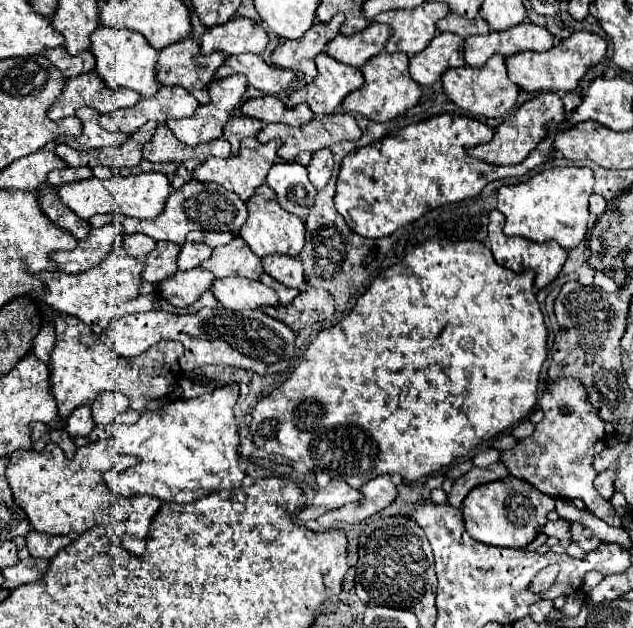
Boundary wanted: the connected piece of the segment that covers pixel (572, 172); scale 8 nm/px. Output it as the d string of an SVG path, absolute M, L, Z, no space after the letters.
M589 167L547 169L529 181L499 189L497 209L505 215L505 233L531 241L557 241L563 249L577 247L589 225L589 197L593 193L593 171Z

